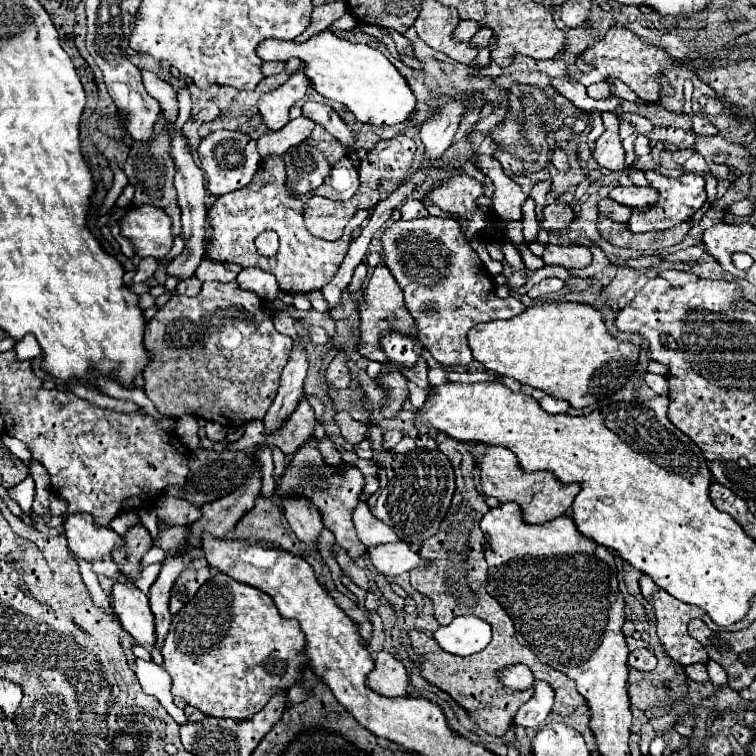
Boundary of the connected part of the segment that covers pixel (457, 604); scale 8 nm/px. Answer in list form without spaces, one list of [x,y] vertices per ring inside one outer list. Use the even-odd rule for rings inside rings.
[[[444,434],[436,436],[440,452],[448,456],[452,462],[454,474],[456,474],[456,494],[452,498],[450,510],[438,530],[436,536],[428,538],[422,548],[418,550],[420,558],[424,558],[428,564],[424,568],[414,568],[410,572],[410,584],[432,600],[434,604],[434,616],[438,622],[450,622],[452,616],[460,614],[474,614],[478,618],[484,618],[492,626],[492,642],[482,650],[482,654],[474,654],[468,658],[448,658],[448,656],[420,656],[420,674],[442,692],[450,694],[452,700],[462,706],[470,720],[478,724],[486,734],[490,736],[504,736],[506,730],[512,726],[512,718],[516,710],[530,699],[530,688],[522,692],[514,692],[510,688],[504,688],[504,684],[498,680],[498,672],[512,664],[526,664],[536,680],[544,680],[554,690],[554,706],[552,712],[558,716],[570,716],[580,704],[586,704],[584,698],[576,692],[574,682],[542,664],[536,654],[532,654],[526,646],[522,646],[514,638],[514,626],[504,608],[486,594],[486,574],[488,564],[484,560],[482,542],[484,534],[480,530],[480,518],[488,512],[488,506],[484,502],[484,496],[476,490],[472,470],[476,466],[476,458],[470,454],[472,444],[466,442],[452,442],[452,438],[444,438]]]

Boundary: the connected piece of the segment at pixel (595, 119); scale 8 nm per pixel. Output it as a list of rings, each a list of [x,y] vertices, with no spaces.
[[[592,110],[592,130],[588,132],[588,142],[596,142],[604,132],[604,126],[602,126],[602,118],[600,118],[600,112],[598,110]]]

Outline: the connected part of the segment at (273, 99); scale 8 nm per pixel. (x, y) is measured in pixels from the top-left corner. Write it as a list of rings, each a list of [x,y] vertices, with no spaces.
[[[298,70],[280,88],[262,94],[262,98],[256,104],[262,124],[268,130],[284,128],[288,124],[290,106],[306,96],[306,88],[308,88],[308,78],[304,78],[304,72]]]

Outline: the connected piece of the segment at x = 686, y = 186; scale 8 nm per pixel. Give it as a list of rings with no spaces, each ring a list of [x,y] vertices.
[[[652,170],[644,172],[648,184],[658,190],[658,200],[648,208],[632,208],[632,218],[628,222],[628,228],[632,232],[650,232],[650,230],[668,230],[674,228],[680,222],[686,222],[692,218],[696,210],[700,210],[706,202],[706,190],[704,190],[704,178],[698,174],[682,174],[678,178],[670,178]]]

